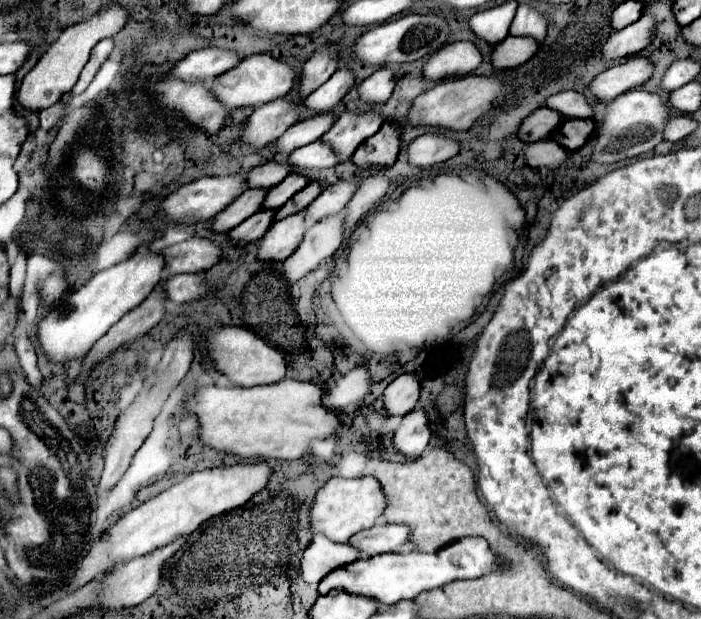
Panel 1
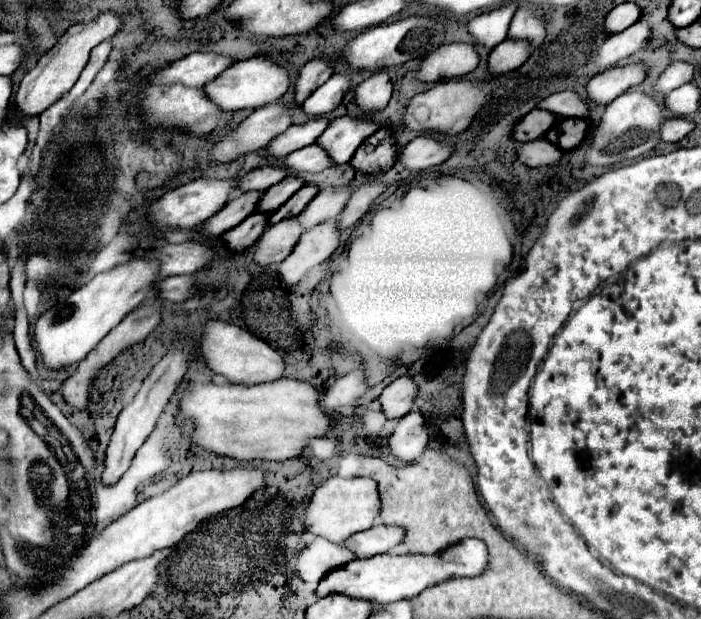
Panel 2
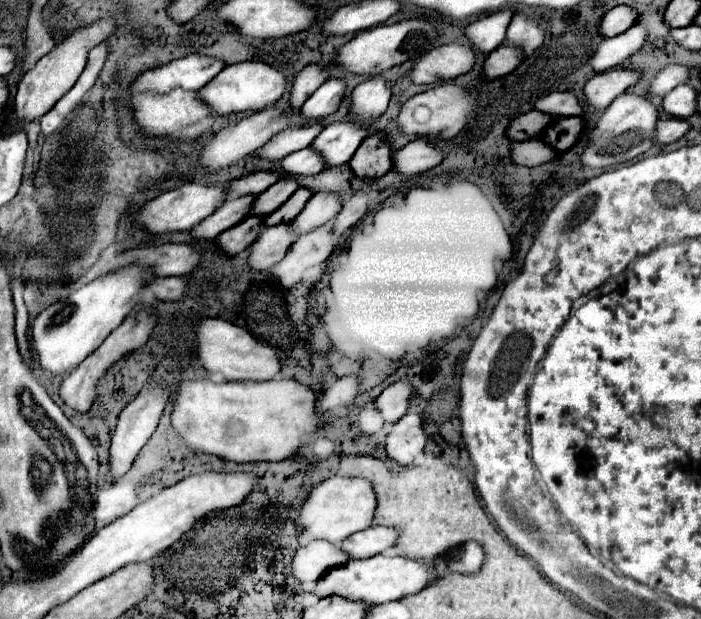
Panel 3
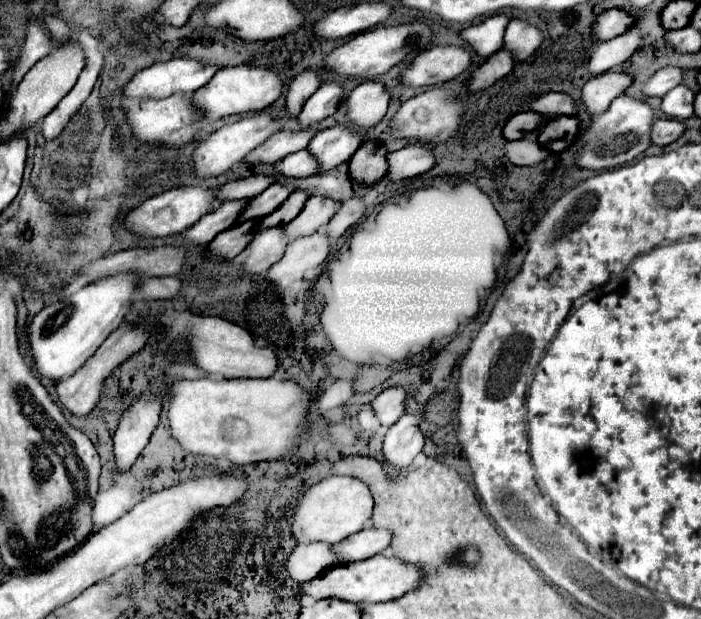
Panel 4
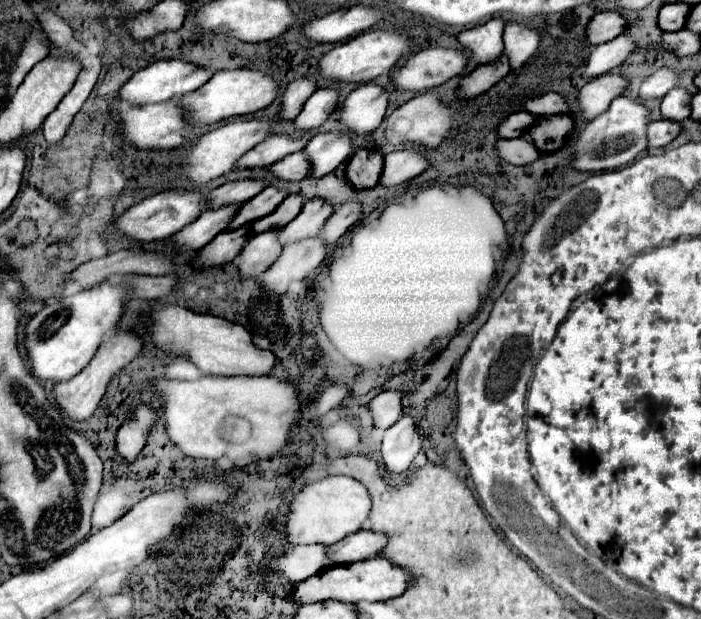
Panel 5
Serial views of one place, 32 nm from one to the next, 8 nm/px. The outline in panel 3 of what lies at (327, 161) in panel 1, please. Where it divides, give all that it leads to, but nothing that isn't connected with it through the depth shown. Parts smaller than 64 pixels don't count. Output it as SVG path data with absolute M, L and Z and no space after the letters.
M312 146L292 152L282 160L282 166L280 166L280 170L288 174L318 174L326 168L328 166L324 164L324 156L320 156L320 152L316 152L316 148Z

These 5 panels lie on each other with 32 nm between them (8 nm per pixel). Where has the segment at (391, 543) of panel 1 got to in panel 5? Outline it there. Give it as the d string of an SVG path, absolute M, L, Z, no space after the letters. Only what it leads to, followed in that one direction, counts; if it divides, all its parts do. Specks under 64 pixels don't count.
M358 530L344 540L328 546L330 560L334 564L350 564L350 562L360 562L378 556L384 550L386 536L382 532L372 532L372 530Z

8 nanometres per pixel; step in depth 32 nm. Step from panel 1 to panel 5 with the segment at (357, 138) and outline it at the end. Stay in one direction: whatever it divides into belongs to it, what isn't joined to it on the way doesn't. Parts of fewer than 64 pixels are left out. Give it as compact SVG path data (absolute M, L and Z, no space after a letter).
M322 132L310 138L304 148L312 160L310 176L326 176L354 152L354 136L350 132Z

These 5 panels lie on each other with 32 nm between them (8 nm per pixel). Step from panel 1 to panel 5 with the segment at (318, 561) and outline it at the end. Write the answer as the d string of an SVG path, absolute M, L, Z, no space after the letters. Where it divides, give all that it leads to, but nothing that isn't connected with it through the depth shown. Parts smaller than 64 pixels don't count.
M308 544L294 546L282 558L270 562L270 568L286 574L290 582L302 582L310 576L316 576L324 568L328 568L328 546L324 544Z

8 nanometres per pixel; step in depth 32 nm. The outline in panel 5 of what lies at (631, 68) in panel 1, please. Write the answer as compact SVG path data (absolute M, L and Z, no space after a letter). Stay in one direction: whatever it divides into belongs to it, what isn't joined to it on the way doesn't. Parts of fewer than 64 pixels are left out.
M602 74L602 76L596 76L592 78L590 82L586 82L580 90L580 96L578 96L578 102L580 102L580 108L584 112L584 118L590 122L594 120L598 114L606 112L610 102L620 96L628 86L628 80L620 74Z

